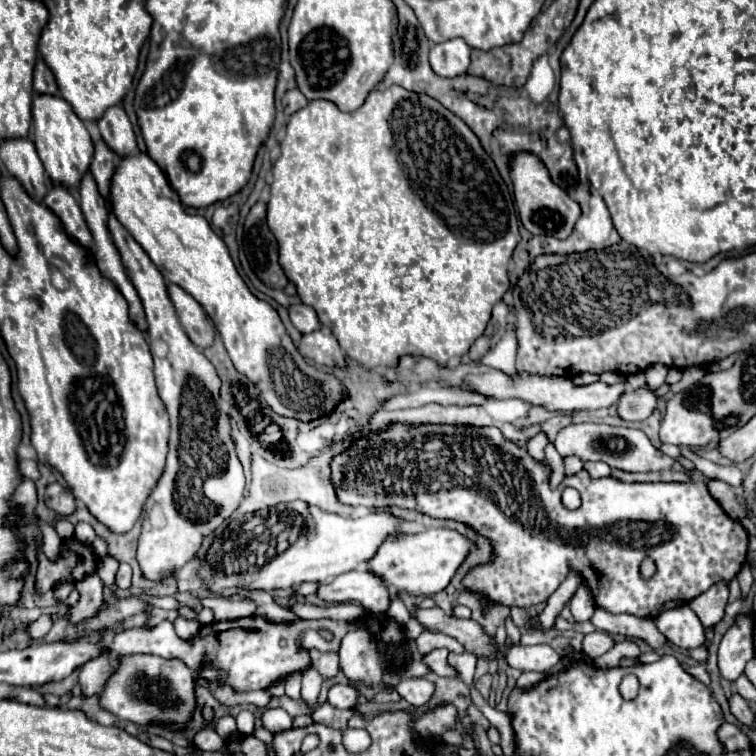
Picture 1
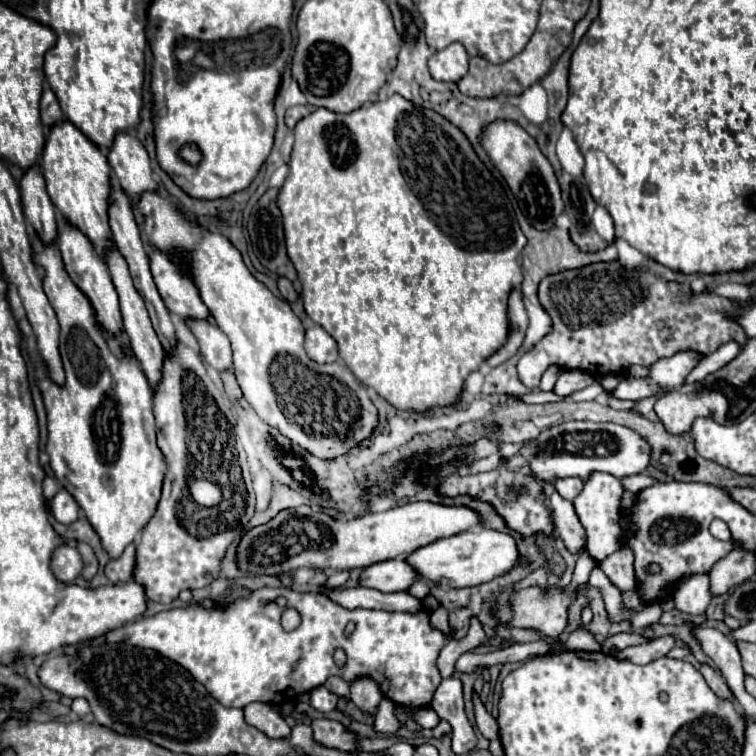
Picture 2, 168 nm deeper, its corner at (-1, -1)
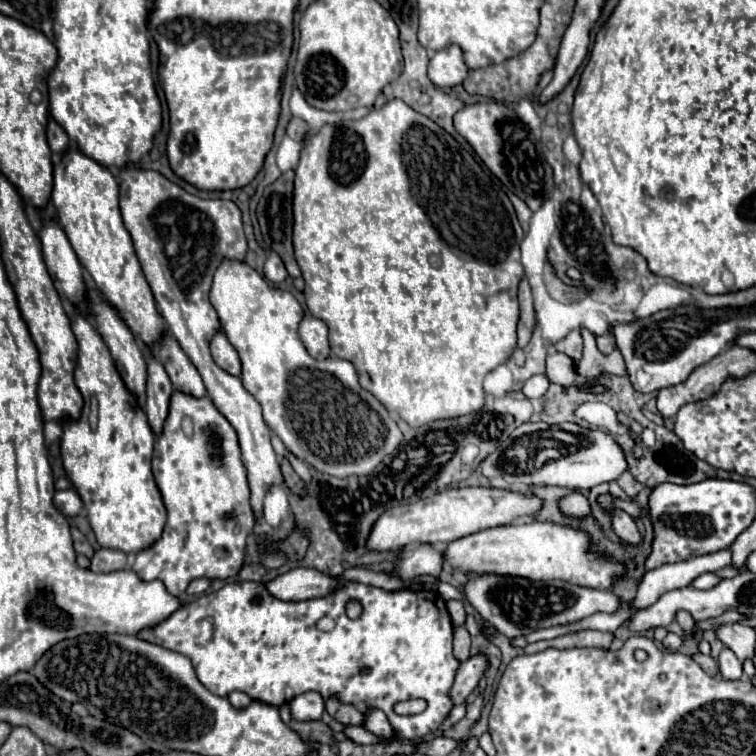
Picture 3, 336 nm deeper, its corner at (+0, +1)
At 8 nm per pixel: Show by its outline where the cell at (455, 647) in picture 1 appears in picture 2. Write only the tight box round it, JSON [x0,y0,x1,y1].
[430,607,450,639]

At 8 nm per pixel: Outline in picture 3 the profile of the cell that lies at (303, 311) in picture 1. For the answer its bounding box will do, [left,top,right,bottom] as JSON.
[263,251,287,283]

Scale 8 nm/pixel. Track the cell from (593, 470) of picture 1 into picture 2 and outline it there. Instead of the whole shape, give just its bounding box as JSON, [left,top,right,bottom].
[574,473,624,561]

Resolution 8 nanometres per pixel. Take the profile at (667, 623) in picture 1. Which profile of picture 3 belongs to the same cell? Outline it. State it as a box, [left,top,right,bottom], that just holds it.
[719,649,743,679]

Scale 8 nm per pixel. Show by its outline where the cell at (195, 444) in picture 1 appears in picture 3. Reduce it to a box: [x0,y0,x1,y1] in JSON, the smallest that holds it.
[131,391,255,597]

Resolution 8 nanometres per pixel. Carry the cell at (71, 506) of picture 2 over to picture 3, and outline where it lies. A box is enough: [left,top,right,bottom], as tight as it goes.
[55,489,83,515]

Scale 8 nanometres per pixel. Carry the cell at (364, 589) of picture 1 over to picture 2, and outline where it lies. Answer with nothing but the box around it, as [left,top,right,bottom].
[360,557,416,593]

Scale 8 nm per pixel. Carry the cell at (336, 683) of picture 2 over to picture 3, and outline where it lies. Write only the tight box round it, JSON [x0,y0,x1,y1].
[325,699,365,725]

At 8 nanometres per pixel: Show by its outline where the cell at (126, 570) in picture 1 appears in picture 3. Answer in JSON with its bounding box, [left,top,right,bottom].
[91,549,127,573]

